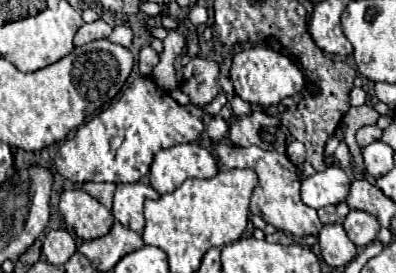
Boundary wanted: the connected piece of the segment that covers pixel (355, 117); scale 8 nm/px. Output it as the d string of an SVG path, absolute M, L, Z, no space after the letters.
M363 104L363 106L359 106L359 108L353 108L353 106L351 106L351 108L347 110L347 114L343 116L343 122L347 124L343 140L345 140L347 144L355 144L355 132L357 132L361 126L365 126L365 124L375 124L377 118L379 118L379 114L377 114L377 110L375 110L373 106L367 106L367 104Z

